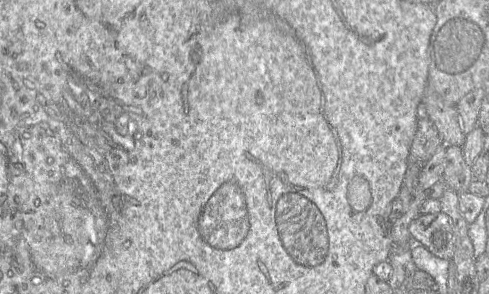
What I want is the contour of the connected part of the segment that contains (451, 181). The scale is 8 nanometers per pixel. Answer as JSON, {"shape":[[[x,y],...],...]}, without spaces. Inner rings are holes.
{"shape":[[[446,146],[446,165],[442,176],[445,185],[460,194],[468,192],[473,179],[471,166],[464,160],[462,147]]]}

